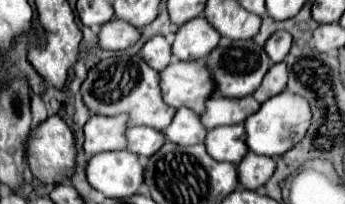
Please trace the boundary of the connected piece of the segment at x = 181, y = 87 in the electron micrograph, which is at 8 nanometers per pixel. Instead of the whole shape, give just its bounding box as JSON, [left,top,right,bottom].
[160,60,214,114]

